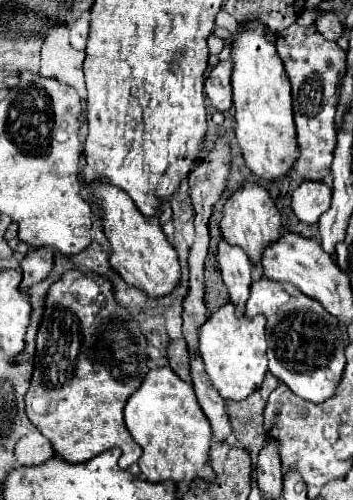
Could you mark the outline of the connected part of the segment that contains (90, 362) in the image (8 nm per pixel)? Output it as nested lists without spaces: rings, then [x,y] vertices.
[[[66,272],[62,274],[62,278],[58,282],[54,282],[50,288],[48,288],[48,294],[46,294],[46,302],[44,302],[44,316],[42,316],[42,322],[38,326],[38,334],[36,334],[36,358],[34,358],[34,372],[32,372],[32,378],[30,378],[30,388],[24,396],[26,400],[26,414],[30,418],[30,422],[52,442],[56,454],[60,458],[64,458],[66,462],[86,462],[98,454],[102,454],[104,450],[110,450],[110,448],[120,448],[122,450],[122,456],[120,456],[120,466],[126,470],[130,464],[138,462],[140,456],[142,456],[142,448],[134,442],[134,438],[130,436],[126,424],[124,424],[124,406],[128,402],[128,398],[142,386],[142,380],[146,378],[148,374],[148,340],[146,336],[142,336],[142,330],[138,328],[138,324],[134,324],[134,318],[126,312],[126,308],[122,308],[122,304],[118,304],[114,300],[114,286],[110,284],[110,280],[106,280],[106,276],[94,276],[94,272]]]

